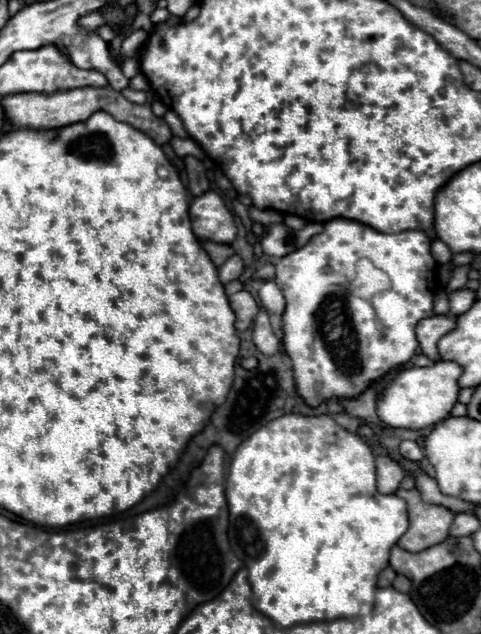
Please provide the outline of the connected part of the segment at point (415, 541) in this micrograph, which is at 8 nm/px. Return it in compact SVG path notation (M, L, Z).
M416 488L398 490L396 496L406 500L408 516L410 516L410 528L398 540L400 548L410 550L410 552L420 552L424 548L430 548L432 544L440 544L448 538L452 520L456 516L452 510L438 506L438 504L424 502Z

